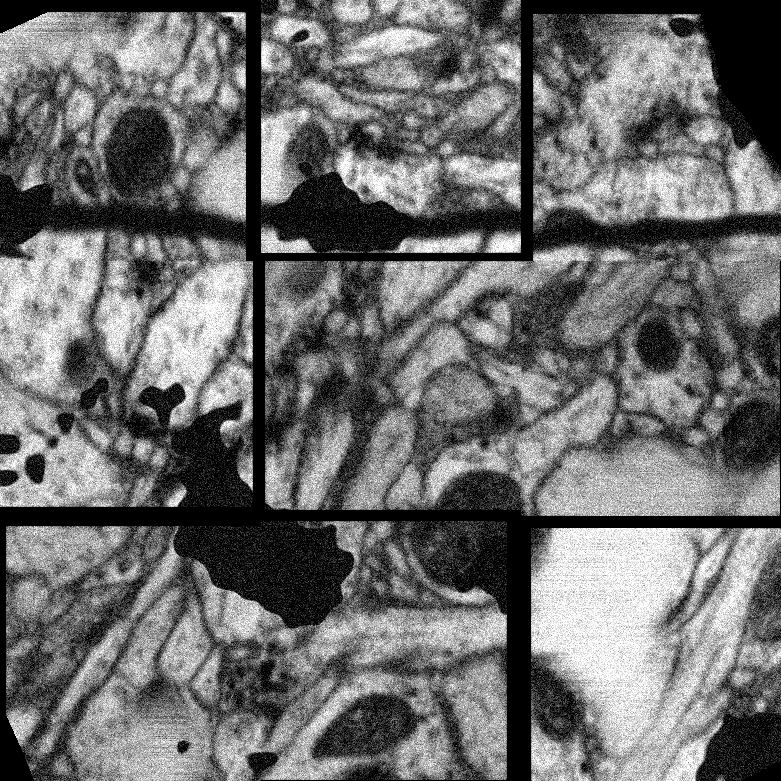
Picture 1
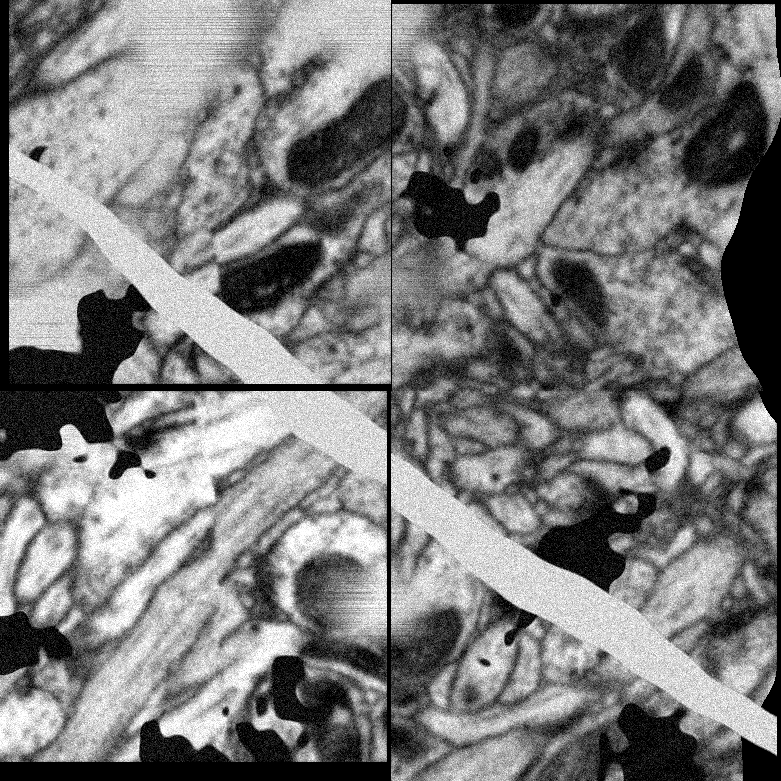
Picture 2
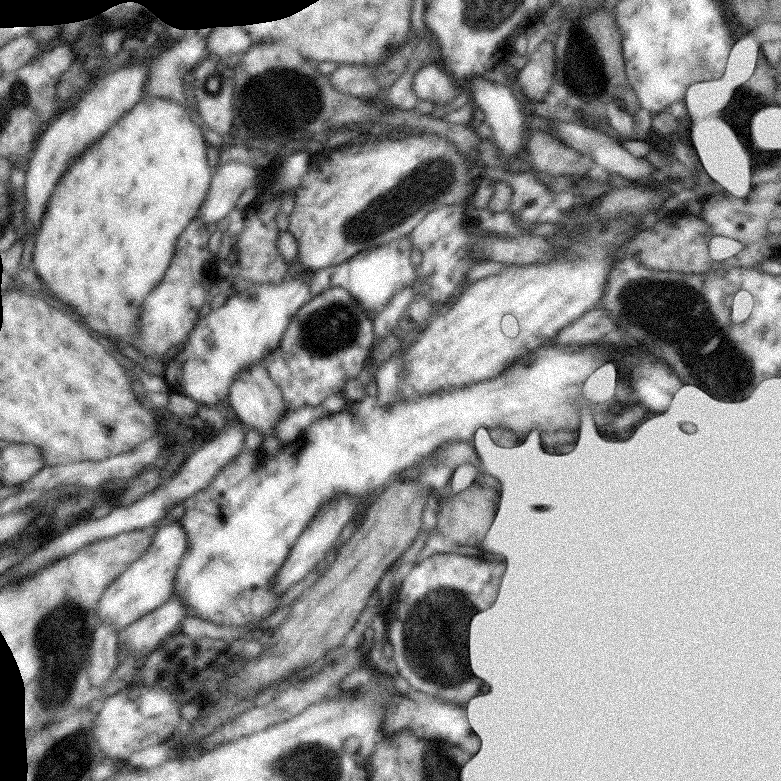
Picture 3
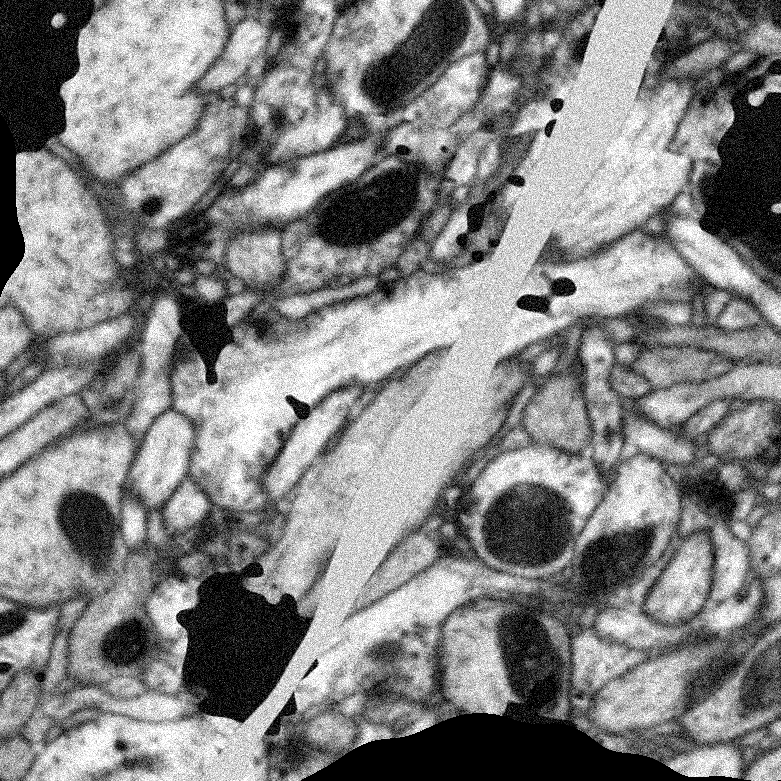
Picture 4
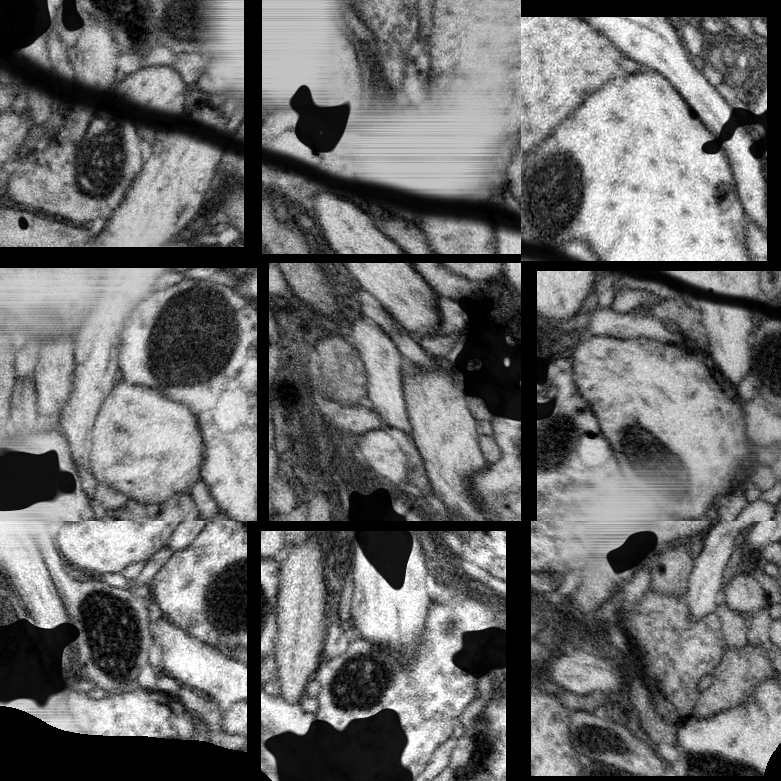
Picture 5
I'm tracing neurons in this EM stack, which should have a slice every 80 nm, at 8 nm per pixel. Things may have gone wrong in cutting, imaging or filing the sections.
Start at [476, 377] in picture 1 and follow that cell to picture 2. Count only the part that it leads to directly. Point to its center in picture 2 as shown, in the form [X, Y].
[364, 490]

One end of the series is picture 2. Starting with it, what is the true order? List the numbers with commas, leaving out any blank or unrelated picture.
2, 4, 3, 1, 5

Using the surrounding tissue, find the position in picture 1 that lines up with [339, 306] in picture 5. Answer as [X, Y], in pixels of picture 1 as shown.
[386, 426]

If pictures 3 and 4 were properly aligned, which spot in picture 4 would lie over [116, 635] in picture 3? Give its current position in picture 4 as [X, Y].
[144, 526]

